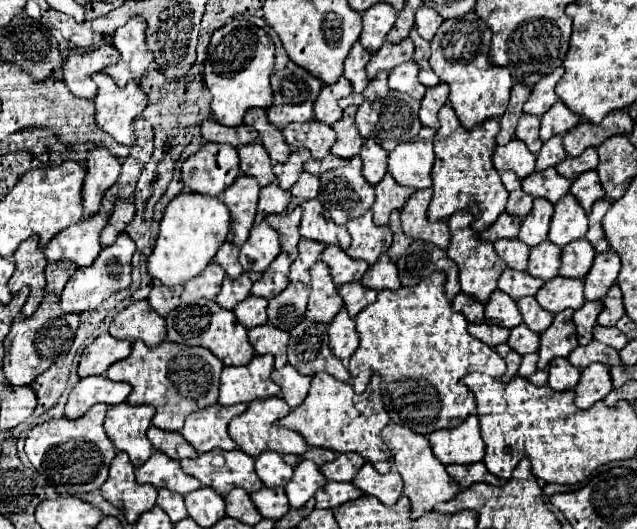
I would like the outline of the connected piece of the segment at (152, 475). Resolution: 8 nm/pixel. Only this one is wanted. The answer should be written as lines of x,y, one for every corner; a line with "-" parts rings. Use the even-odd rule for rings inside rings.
154,452
140,468
136,468
136,480
140,484
152,484
158,490
168,488
182,496
202,486
194,476
182,472
178,460
168,458
164,452

